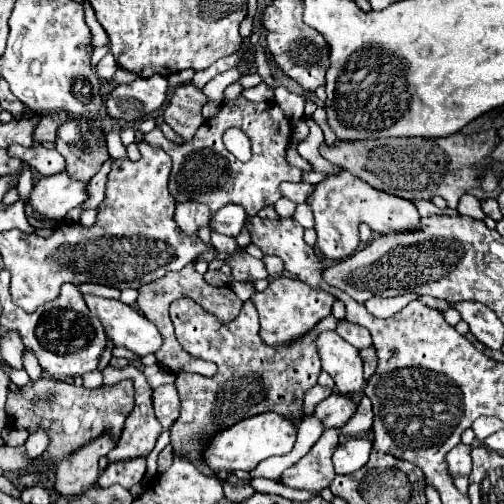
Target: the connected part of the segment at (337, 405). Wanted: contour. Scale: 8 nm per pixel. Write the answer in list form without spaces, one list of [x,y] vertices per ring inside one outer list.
[[[336,391],[320,401],[314,409],[314,417],[320,417],[324,429],[342,429],[356,411],[356,403],[348,397],[338,395]]]

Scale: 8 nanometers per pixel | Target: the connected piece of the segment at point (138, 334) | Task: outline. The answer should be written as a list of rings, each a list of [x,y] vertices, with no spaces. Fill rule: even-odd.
[[[84,295],[84,301],[88,309],[102,321],[104,333],[112,339],[114,347],[126,347],[144,357],[148,353],[156,353],[156,349],[162,345],[156,325],[134,307],[118,299],[102,299],[94,295]]]

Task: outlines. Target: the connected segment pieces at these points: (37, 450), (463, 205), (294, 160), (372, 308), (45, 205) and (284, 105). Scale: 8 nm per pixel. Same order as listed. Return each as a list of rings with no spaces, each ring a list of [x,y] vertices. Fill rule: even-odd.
[[[36,431],[36,433],[32,433],[30,437],[28,437],[28,441],[26,441],[26,457],[30,459],[38,459],[42,453],[44,453],[44,449],[46,449],[46,445],[48,445],[48,435],[44,433],[44,431]]]
[[[467,193],[464,194],[464,197],[458,203],[458,213],[460,215],[470,215],[474,219],[486,219],[486,215],[484,215],[484,211],[480,207],[480,199]]]
[[[288,149],[286,157],[288,157],[286,161],[288,161],[292,167],[298,167],[298,169],[302,169],[302,171],[310,171],[310,163],[306,163],[306,161],[298,155],[296,149]]]
[[[408,293],[408,295],[400,295],[400,297],[394,297],[394,299],[382,299],[382,297],[374,297],[366,303],[368,311],[378,317],[378,319],[386,319],[386,317],[392,317],[394,313],[398,313],[402,307],[406,307],[410,301],[414,301],[416,295],[414,293]]]
[[[66,173],[42,177],[28,199],[28,205],[38,215],[38,221],[64,219],[70,209],[86,199],[86,183],[70,181]]]
[[[276,87],[274,89],[274,101],[280,105],[284,115],[292,123],[296,123],[296,121],[300,121],[304,117],[304,99],[300,95],[294,95],[284,87]]]

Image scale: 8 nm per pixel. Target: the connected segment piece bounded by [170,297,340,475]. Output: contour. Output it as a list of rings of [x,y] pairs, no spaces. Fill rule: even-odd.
[[[188,297],[178,299],[170,305],[170,317],[176,329],[176,337],[180,337],[180,345],[200,359],[210,359],[218,365],[218,373],[214,377],[200,377],[180,373],[176,377],[176,389],[180,393],[180,417],[170,427],[174,453],[186,457],[196,469],[204,475],[212,475],[212,471],[202,465],[202,445],[206,439],[230,425],[266,411],[276,411],[280,415],[300,413],[304,393],[316,385],[318,375],[322,371],[316,339],[322,331],[334,331],[340,323],[334,315],[328,315],[320,321],[298,345],[282,345],[282,349],[270,349],[258,335],[260,323],[256,305],[248,299],[240,311],[240,315],[230,323],[222,325],[212,313],[206,313],[198,303]]]

